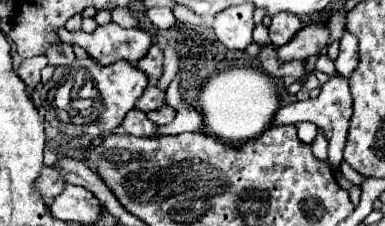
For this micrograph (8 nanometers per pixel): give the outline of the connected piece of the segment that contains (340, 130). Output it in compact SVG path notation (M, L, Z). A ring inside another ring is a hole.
M335 76L327 84L323 84L321 94L317 96L317 100L303 100L303 102L295 102L295 104L279 108L277 114L275 114L273 124L295 124L295 122L301 122L301 120L315 122L323 130L325 140L329 144L329 160L333 164L341 164L341 160L343 160L343 148L347 144L347 132L349 132L351 114L353 114L353 98L351 98L347 80Z

